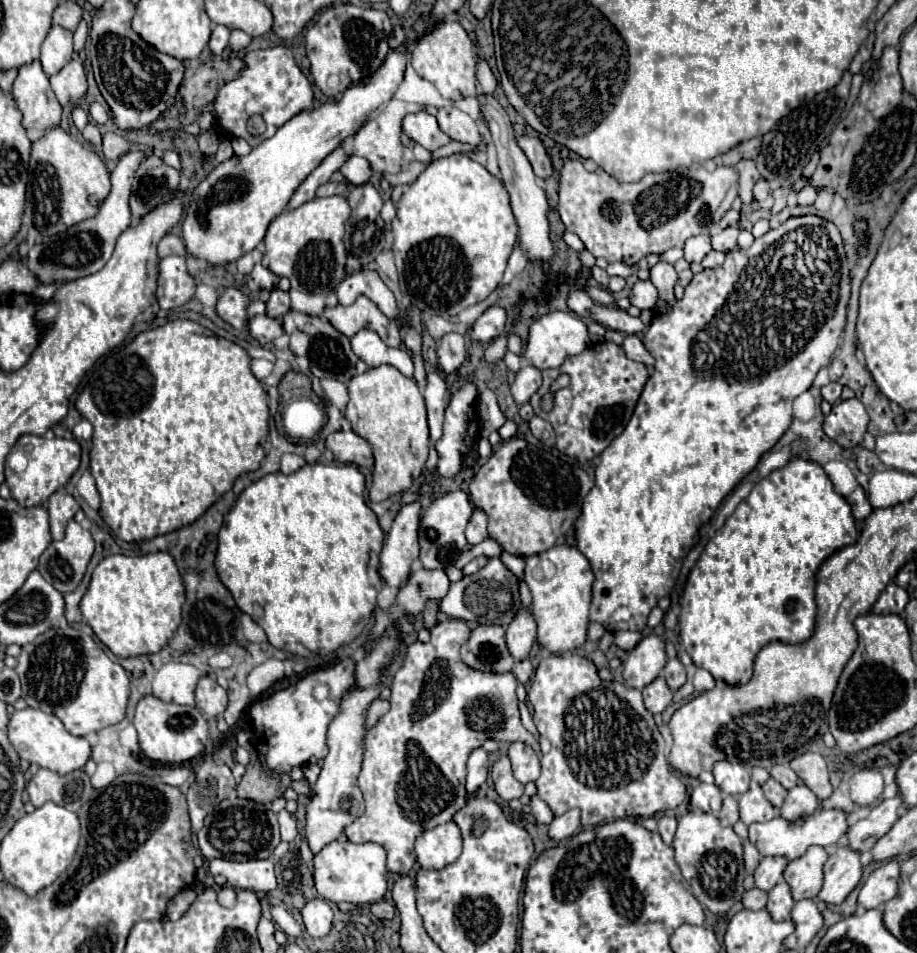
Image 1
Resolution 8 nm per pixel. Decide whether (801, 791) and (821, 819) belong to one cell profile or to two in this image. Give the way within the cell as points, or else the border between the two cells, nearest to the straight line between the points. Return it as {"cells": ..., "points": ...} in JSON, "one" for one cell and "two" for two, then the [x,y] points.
{"cells":"two","points":[[778,814],[782,818],[785,818],[786,820],[794,821],[799,820],[801,817],[812,815],[817,810],[817,807],[820,806]]}

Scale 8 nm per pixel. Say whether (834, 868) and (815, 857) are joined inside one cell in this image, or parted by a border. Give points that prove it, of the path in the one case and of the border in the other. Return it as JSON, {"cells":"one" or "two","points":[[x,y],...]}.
{"cells":"two","points":[[818,900],[818,894],[820,893],[820,890],[822,889],[824,883],[824,864],[826,864],[826,862],[828,861],[830,851]]}

